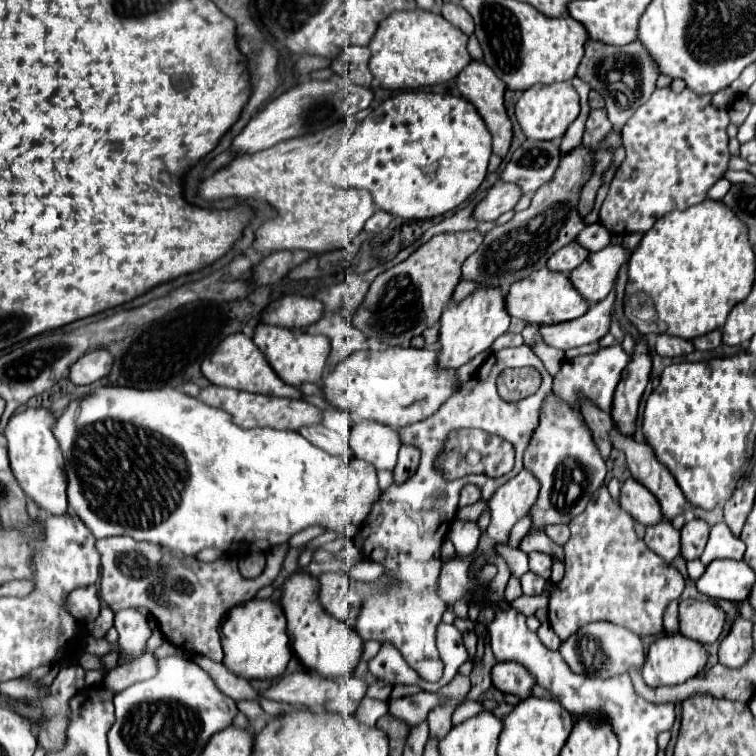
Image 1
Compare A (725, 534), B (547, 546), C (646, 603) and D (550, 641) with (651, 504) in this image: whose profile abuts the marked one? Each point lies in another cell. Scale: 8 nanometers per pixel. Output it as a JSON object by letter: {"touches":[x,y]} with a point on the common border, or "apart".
{"A":"apart","B":"apart","C":{"touches":[626,511]},"D":"apart"}

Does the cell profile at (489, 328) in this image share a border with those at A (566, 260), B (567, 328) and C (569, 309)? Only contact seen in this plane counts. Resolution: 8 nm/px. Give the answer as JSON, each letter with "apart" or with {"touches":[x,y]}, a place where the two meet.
{"A":"apart","B":"apart","C":{"touches":[504,306]}}

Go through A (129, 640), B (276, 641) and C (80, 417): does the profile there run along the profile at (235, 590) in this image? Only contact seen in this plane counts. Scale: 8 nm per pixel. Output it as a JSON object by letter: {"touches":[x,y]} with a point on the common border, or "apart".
{"A":{"touches":[124,608]},"B":{"touches":[223,622]},"C":{"touches":[134,538]}}

